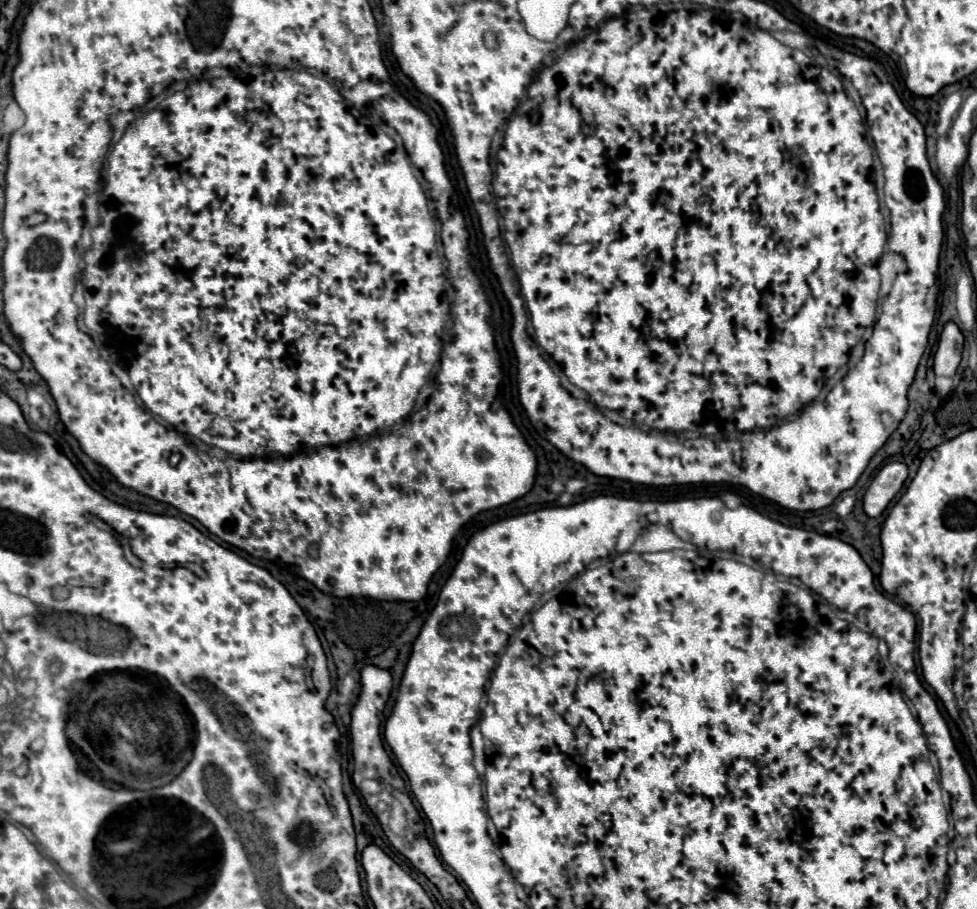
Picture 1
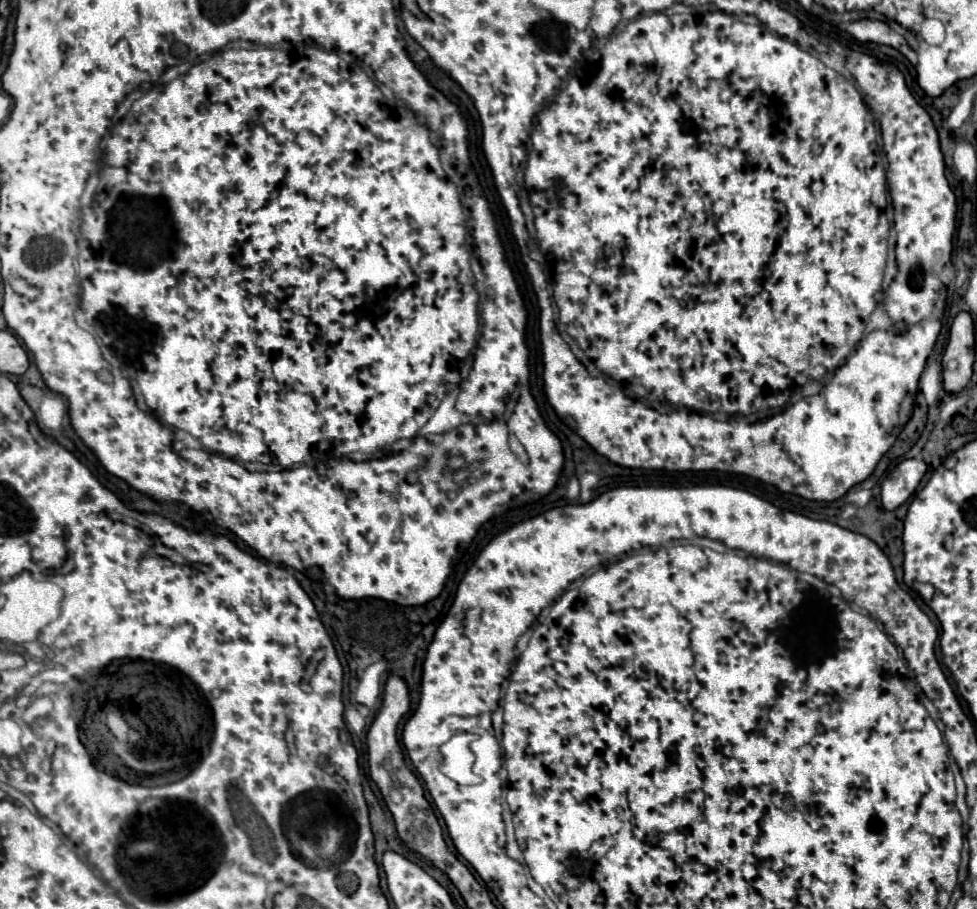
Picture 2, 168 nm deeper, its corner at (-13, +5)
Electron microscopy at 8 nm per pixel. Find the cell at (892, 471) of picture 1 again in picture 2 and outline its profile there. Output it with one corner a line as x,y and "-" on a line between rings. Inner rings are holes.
903,460
883,482
881,486
881,502
887,510
899,508
919,486
921,478
927,472
927,464
923,460

